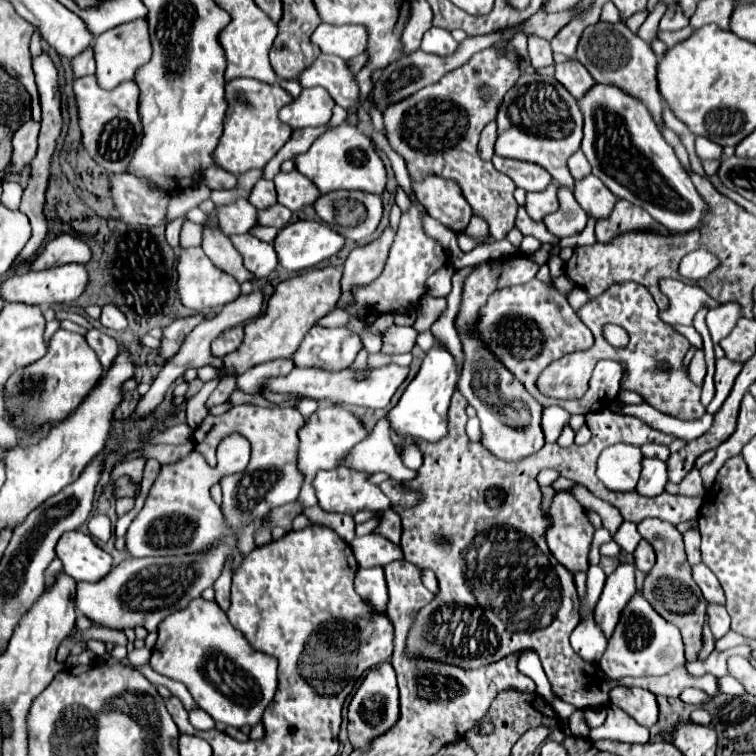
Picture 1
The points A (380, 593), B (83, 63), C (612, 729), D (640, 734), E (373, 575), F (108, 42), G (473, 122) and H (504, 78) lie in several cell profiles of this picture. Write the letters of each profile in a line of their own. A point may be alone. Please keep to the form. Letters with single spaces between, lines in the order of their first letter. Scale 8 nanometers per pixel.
A E
B
C D
F
G H

